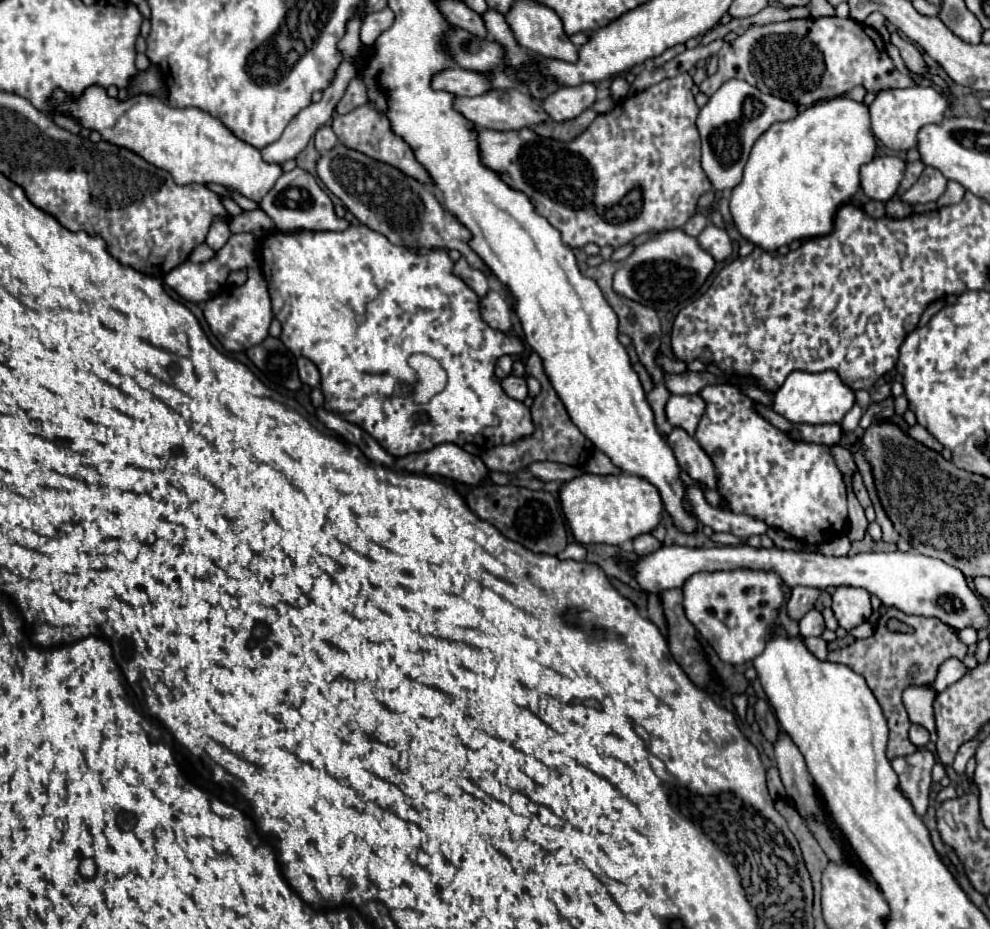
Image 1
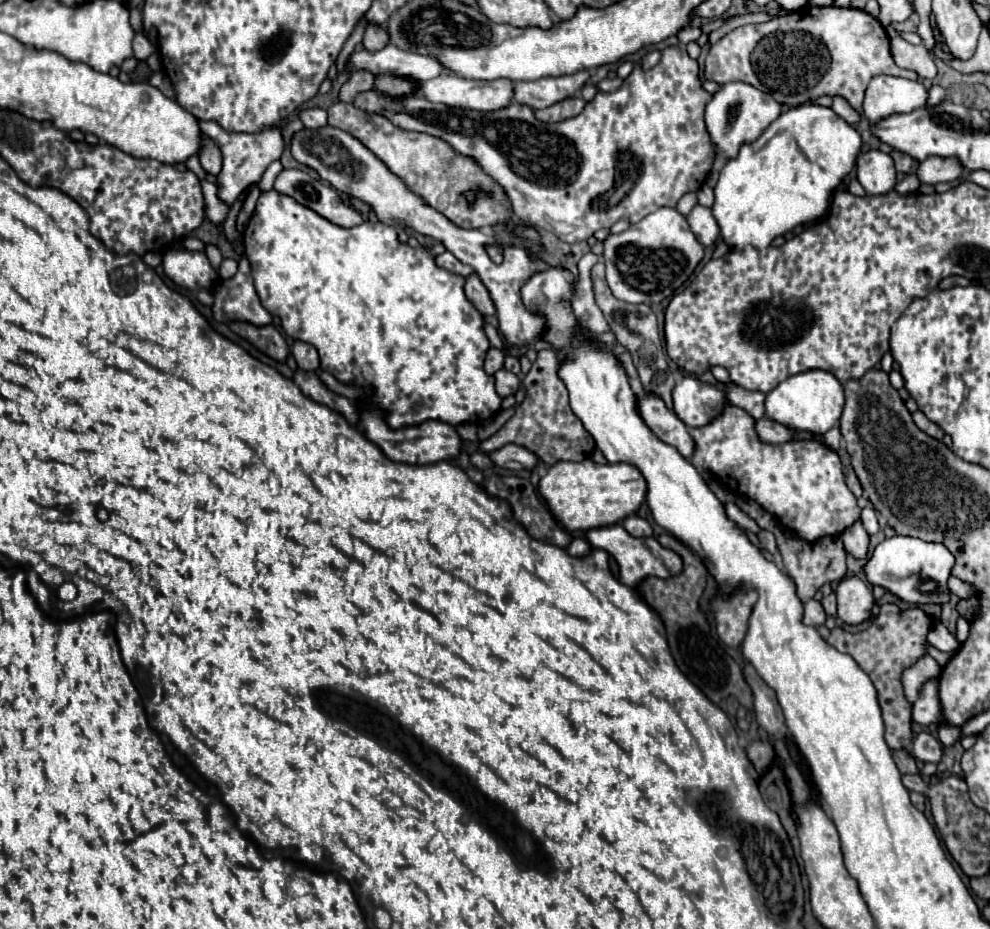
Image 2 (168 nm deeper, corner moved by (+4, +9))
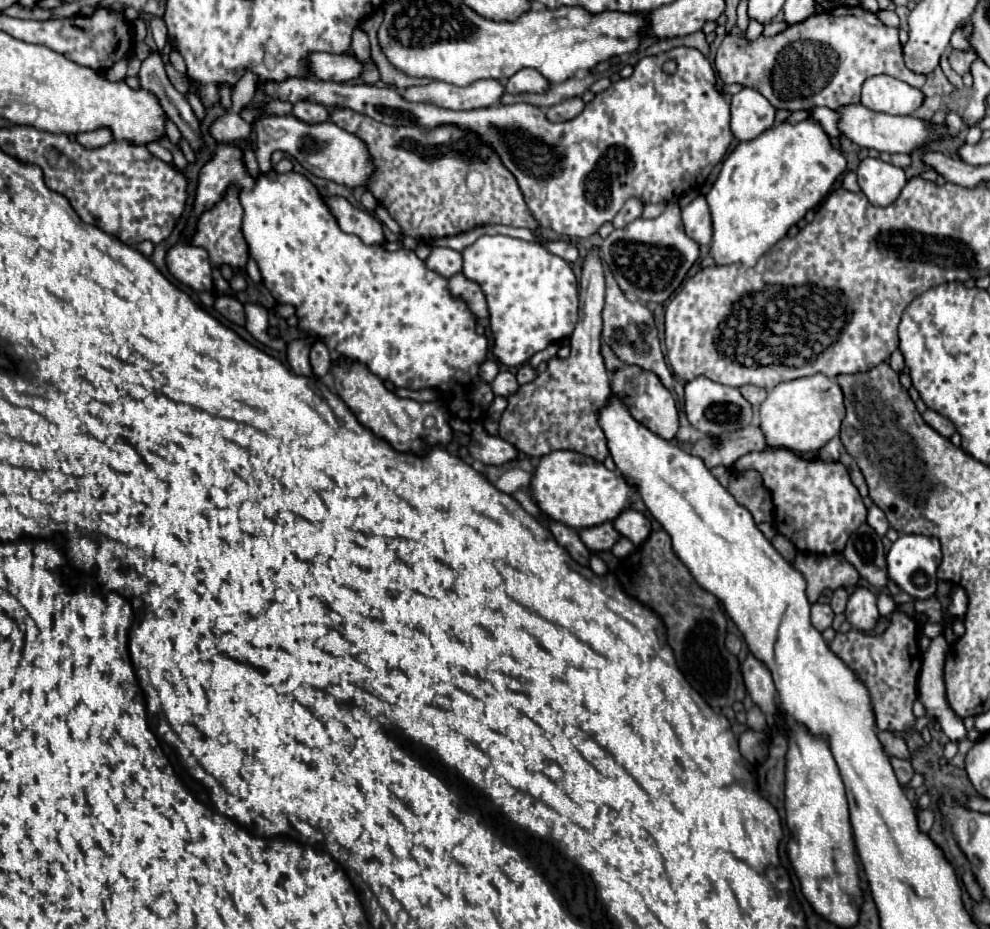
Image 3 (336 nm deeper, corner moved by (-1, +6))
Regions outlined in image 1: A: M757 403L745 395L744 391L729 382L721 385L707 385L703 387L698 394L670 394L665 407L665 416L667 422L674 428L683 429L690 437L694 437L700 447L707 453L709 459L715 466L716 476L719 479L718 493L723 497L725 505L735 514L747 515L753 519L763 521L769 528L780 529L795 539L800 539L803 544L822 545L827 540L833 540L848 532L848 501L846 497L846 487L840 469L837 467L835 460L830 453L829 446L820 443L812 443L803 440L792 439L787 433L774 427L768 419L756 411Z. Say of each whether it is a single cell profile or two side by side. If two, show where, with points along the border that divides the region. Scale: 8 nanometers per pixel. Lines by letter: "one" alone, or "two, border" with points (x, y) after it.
A: two, border (697, 394), (702, 398), (705, 405), (704, 411), (698, 420), (694, 436)

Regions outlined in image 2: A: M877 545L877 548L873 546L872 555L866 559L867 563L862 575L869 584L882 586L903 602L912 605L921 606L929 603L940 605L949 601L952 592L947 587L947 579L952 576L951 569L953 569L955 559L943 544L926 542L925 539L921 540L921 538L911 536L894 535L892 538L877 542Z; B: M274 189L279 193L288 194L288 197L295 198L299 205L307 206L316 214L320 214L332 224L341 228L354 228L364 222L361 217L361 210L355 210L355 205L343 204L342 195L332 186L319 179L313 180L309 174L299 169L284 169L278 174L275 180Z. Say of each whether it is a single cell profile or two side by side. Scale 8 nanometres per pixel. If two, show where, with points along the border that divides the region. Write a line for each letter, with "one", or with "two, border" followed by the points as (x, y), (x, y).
A: one
B: one

